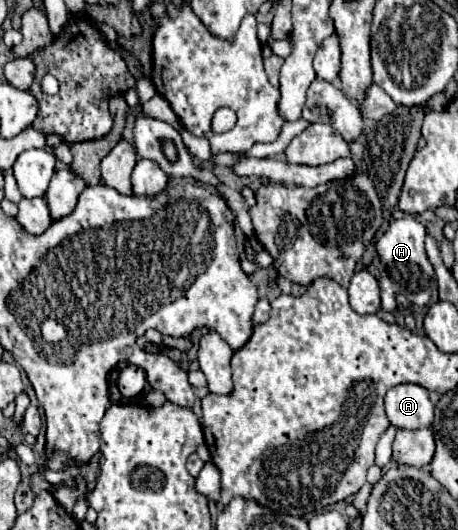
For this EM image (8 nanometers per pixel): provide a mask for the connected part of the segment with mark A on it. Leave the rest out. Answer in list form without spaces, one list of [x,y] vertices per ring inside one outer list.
[[[401,383],[385,395],[387,417],[399,429],[429,427],[433,423],[433,409],[429,391],[415,383]]]

